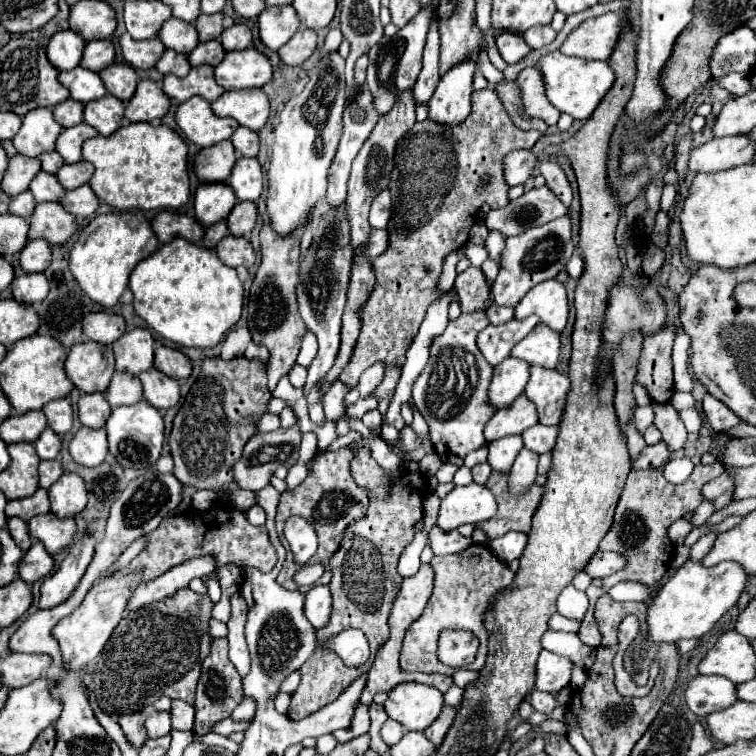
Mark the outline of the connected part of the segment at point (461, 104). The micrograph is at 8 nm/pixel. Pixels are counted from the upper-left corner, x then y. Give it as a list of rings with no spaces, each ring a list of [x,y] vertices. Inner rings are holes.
[[[461,61],[441,75],[433,97],[429,99],[429,119],[437,123],[459,125],[471,113],[475,61]]]

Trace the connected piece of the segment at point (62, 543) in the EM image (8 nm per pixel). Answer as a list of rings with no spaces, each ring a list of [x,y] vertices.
[[[55,513],[37,515],[29,521],[31,537],[41,541],[51,555],[69,547],[73,543],[75,531],[77,531],[77,527],[75,527],[73,517],[59,519]]]

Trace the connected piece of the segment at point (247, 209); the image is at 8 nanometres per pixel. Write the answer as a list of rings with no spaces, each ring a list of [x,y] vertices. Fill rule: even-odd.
[[[239,201],[225,219],[225,223],[229,225],[229,233],[237,237],[249,235],[251,229],[255,227],[255,221],[257,221],[257,207],[251,201]]]

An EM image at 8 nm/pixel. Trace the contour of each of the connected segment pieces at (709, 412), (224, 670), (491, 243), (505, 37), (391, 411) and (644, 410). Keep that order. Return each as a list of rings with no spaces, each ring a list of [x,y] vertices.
[[[709,393],[703,397],[703,411],[705,411],[711,427],[713,427],[717,433],[727,431],[727,429],[731,429],[731,427],[735,427],[735,425],[739,423],[739,417],[737,417],[733,411],[729,411],[721,401],[717,401],[717,399],[715,399],[713,395],[709,395]]]
[[[213,639],[211,643],[211,653],[203,661],[203,671],[201,679],[197,685],[197,697],[195,697],[195,735],[203,737],[211,733],[213,725],[231,717],[233,709],[241,703],[243,699],[243,687],[241,687],[241,677],[233,663],[227,657],[227,639]]]
[[[489,231],[489,237],[487,237],[485,247],[489,249],[489,257],[491,257],[493,261],[499,261],[501,251],[503,251],[503,247],[505,247],[505,235],[503,235],[503,233],[497,233],[497,231]]]
[[[499,33],[495,37],[495,41],[497,41],[501,57],[507,63],[517,63],[531,51],[529,45],[525,43],[525,39],[519,33]]]
[[[391,403],[389,409],[387,409],[387,415],[385,415],[385,422],[389,425],[393,425],[395,429],[403,429],[403,419],[401,419],[401,405],[399,403]]]
[[[651,405],[637,407],[637,411],[635,411],[635,427],[643,433],[651,423],[653,423],[653,407]]]

